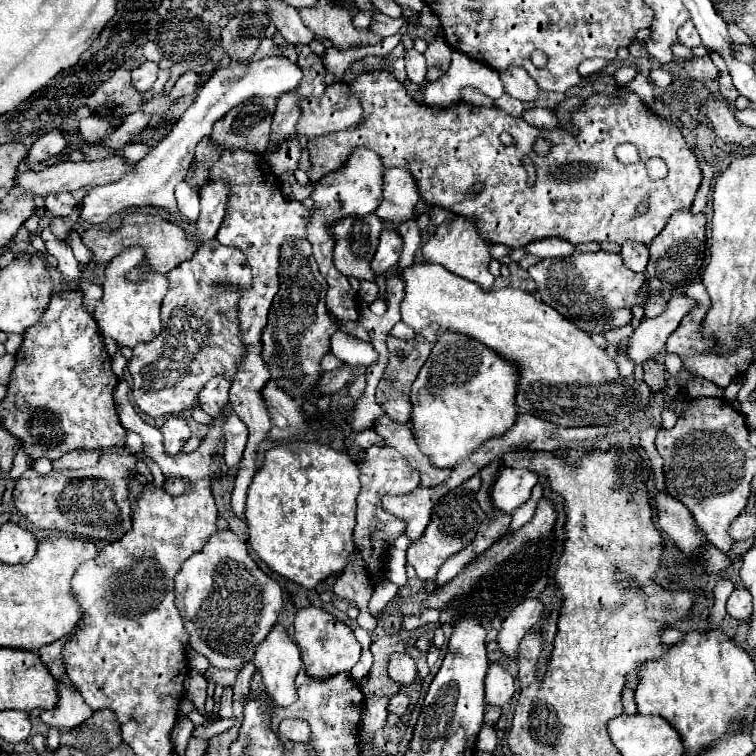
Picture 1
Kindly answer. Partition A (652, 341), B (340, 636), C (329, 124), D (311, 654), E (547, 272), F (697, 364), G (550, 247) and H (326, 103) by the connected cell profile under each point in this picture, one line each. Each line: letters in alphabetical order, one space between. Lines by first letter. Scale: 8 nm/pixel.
A
B D
C H
E
F
G

